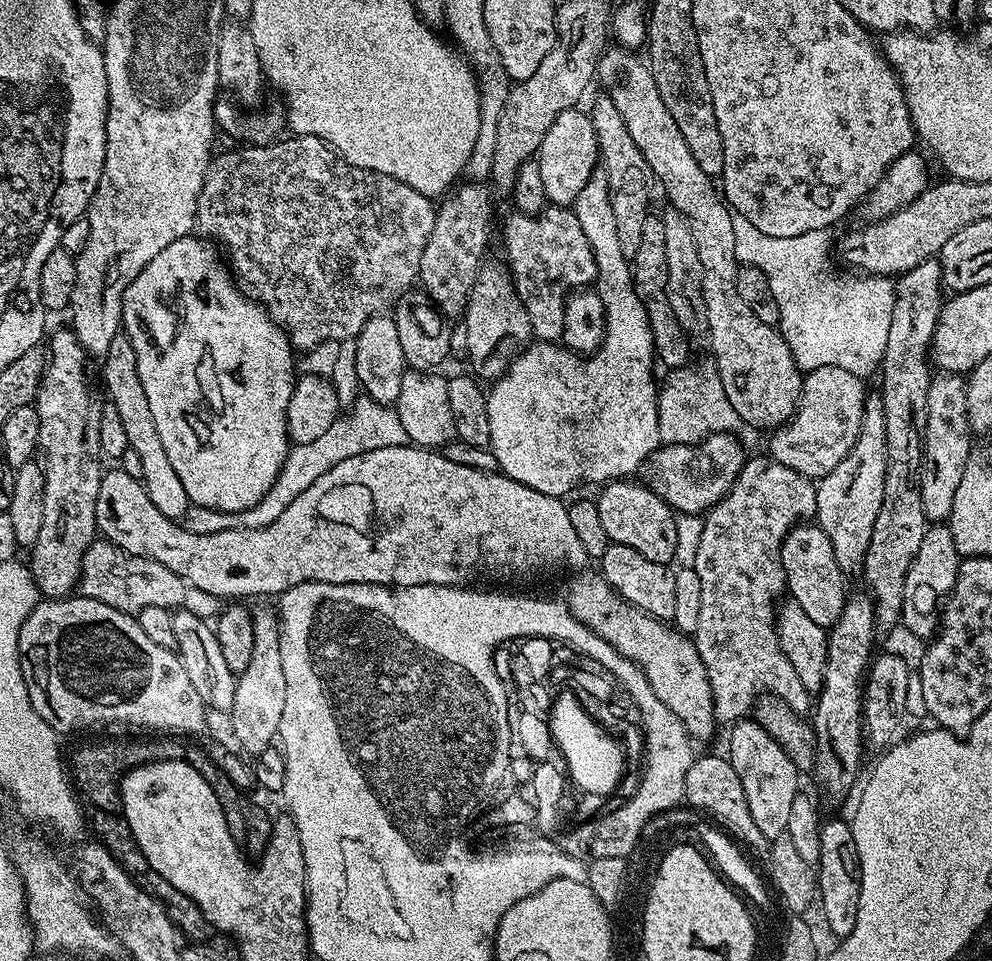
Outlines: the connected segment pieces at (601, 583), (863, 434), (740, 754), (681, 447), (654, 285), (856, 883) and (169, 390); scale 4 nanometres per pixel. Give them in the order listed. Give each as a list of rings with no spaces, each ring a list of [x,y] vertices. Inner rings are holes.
[[[580,570],[568,584],[566,603],[578,622],[582,622],[598,638],[610,642],[618,654],[625,656],[630,662],[637,664],[646,674],[646,682],[674,714],[686,726],[693,741],[708,740],[716,732],[718,721],[712,691],[708,681],[708,671],[702,666],[702,658],[698,654],[695,643],[675,627],[665,621],[655,620],[627,604],[616,591],[609,586],[599,571]]]
[[[879,394],[864,397],[864,418],[860,433],[850,454],[834,466],[816,484],[815,523],[824,531],[834,546],[834,558],[846,574],[863,573],[870,534],[874,534],[874,518],[882,510],[886,482],[886,414]]]
[[[753,718],[737,720],[731,728],[726,759],[734,766],[734,774],[742,778],[742,790],[746,790],[746,804],[750,806],[750,814],[753,815],[758,830],[766,834],[769,842],[777,840],[788,831],[790,809],[796,793],[802,788],[802,772],[787,756],[786,750]]]
[[[719,432],[707,436],[698,444],[664,444],[657,448],[646,461],[648,487],[657,492],[677,513],[707,513],[708,509],[716,505],[734,486],[738,474],[744,468],[746,451],[744,452],[743,446],[734,437],[735,435],[727,432]]]
[[[650,214],[642,229],[642,238],[638,245],[638,254],[630,258],[632,265],[632,281],[636,292],[642,298],[642,302],[648,311],[652,337],[659,363],[665,364],[665,369],[685,367],[688,360],[689,337],[682,330],[678,318],[674,316],[674,310],[668,301],[666,291],[666,226],[659,215]]]
[[[825,819],[820,825],[822,854],[818,865],[818,908],[824,911],[824,924],[843,938],[854,930],[858,918],[858,894],[860,893],[860,859],[854,846],[851,823],[844,820]]]
[[[189,234],[170,242],[170,246],[154,254],[154,258],[146,262],[138,278],[134,278],[130,286],[126,286],[122,332],[134,346],[134,353],[137,354],[138,376],[142,380],[143,389],[146,390],[146,402],[150,402],[151,413],[154,414],[154,426],[157,427],[157,434],[162,438],[162,447],[166,450],[170,466],[174,466],[174,471],[178,474],[178,482],[182,482],[186,488],[189,501],[195,506],[206,506],[219,512],[244,512],[247,508],[254,507],[264,497],[266,490],[270,490],[288,456],[290,441],[286,410],[290,406],[290,394],[296,385],[298,364],[294,356],[292,360],[294,349],[283,328],[264,309],[263,304],[241,291],[233,273],[226,267],[221,253],[219,251],[216,253],[207,239],[204,239],[206,241],[195,240],[194,237],[195,235]]]

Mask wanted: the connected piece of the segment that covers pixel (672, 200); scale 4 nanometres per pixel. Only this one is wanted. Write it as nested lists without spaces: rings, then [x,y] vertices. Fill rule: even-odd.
[[[619,46],[609,47],[600,56],[600,65],[596,67],[596,74],[598,77],[598,84],[601,84],[603,91],[614,102],[614,106],[618,106],[618,114],[622,114],[622,122],[626,122],[626,130],[630,130],[630,138],[634,138],[634,143],[638,146],[638,150],[642,150],[642,158],[646,158],[646,162],[650,162],[650,170],[653,177],[664,187],[664,192],[668,195],[667,203],[682,213],[686,218],[686,222],[690,222],[690,234],[694,234],[694,246],[698,250],[698,258],[702,262],[702,298],[704,305],[706,305],[706,314],[708,315],[708,331],[707,335],[712,336],[712,356],[716,366],[716,373],[722,378],[722,390],[726,390],[726,398],[730,398],[730,406],[736,413],[739,414],[741,421],[746,425],[753,424],[756,428],[768,428],[767,430],[775,430],[788,423],[792,419],[792,415],[796,412],[796,402],[800,398],[800,391],[804,385],[804,376],[799,366],[795,362],[794,354],[791,353],[791,348],[783,338],[779,327],[762,322],[762,318],[758,318],[754,314],[754,310],[746,302],[746,298],[742,298],[742,294],[736,288],[738,286],[738,274],[740,273],[741,265],[738,263],[735,256],[734,246],[734,222],[733,211],[728,207],[721,189],[718,187],[717,181],[713,177],[706,174],[706,170],[701,170],[698,167],[698,162],[694,162],[694,154],[690,154],[690,150],[686,146],[686,138],[682,138],[682,130],[678,130],[678,126],[674,122],[674,117],[670,115],[670,110],[666,110],[666,102],[662,102],[662,94],[658,94],[658,86],[654,82],[654,74],[651,68],[643,59],[640,60],[635,51]]]

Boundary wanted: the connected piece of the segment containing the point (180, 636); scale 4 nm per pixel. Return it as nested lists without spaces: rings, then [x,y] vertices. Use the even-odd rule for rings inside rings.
[[[185,608],[173,611],[172,621],[175,651],[180,657],[182,666],[186,666],[186,674],[190,678],[190,683],[194,685],[194,690],[198,690],[198,698],[202,698],[204,707],[213,713],[231,713],[238,676],[230,670],[230,666],[226,666],[226,658],[218,646],[215,627],[205,617],[190,614],[190,610]]]

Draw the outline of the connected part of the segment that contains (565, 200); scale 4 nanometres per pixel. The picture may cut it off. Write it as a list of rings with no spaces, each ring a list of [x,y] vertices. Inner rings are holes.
[[[583,107],[562,110],[558,118],[550,125],[542,146],[535,155],[538,171],[542,173],[542,182],[546,189],[546,198],[552,206],[570,206],[586,186],[590,174],[597,168],[600,158],[598,134],[594,134],[594,122]]]

